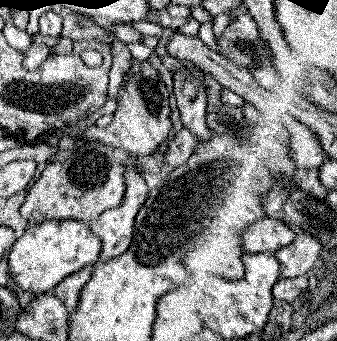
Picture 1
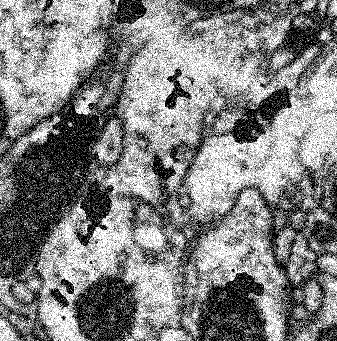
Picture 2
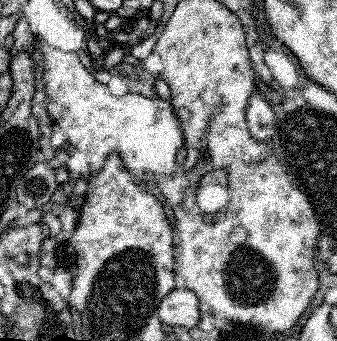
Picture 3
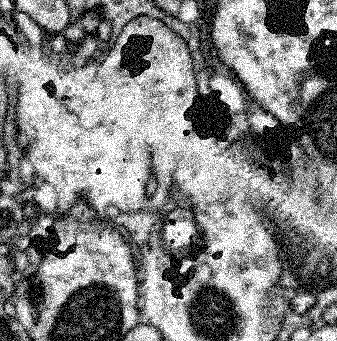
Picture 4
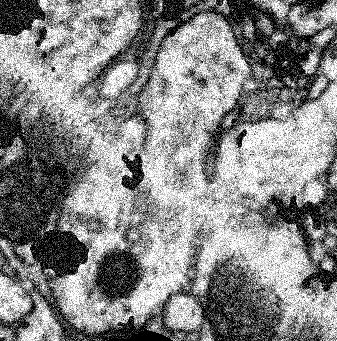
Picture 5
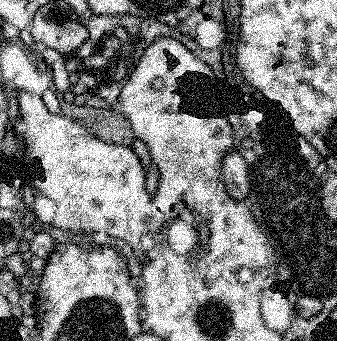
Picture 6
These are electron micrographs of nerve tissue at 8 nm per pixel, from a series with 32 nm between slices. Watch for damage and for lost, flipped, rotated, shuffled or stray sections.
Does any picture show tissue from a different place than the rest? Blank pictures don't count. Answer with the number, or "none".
1

